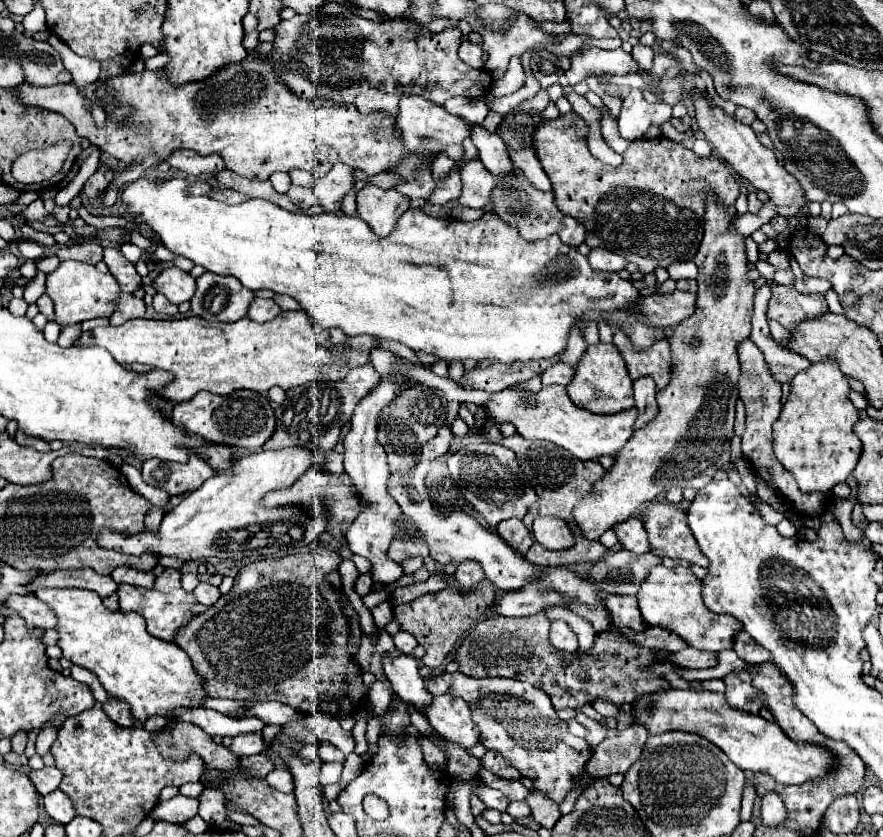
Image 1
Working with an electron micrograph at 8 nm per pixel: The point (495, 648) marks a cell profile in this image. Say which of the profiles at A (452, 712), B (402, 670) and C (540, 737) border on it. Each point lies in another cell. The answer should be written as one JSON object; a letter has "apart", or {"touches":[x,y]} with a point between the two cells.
{"A":"apart","B":"apart","C":{"touches":[489,677]}}

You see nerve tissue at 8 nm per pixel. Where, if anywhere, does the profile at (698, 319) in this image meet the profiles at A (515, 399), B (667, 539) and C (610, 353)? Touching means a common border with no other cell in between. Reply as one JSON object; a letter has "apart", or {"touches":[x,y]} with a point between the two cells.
{"A":{"touches":[625,444]},"B":{"touches":[646,506]},"C":"apart"}

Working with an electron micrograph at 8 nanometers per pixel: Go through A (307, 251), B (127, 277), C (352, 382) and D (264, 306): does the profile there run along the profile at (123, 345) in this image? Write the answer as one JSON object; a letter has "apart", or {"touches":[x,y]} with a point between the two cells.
{"A":{"touches":[337,327]},"B":"apart","C":{"touches":[351,369]},"D":{"touches":[264,321]}}

